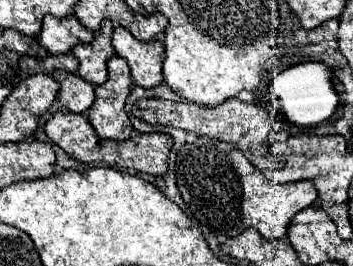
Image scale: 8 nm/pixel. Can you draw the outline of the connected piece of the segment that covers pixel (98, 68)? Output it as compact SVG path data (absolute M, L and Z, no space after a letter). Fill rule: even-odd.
M103 21L99 31L95 31L95 39L89 45L77 45L73 55L79 59L79 77L91 85L101 85L107 81L107 61L115 55L111 45L113 25L111 21Z

